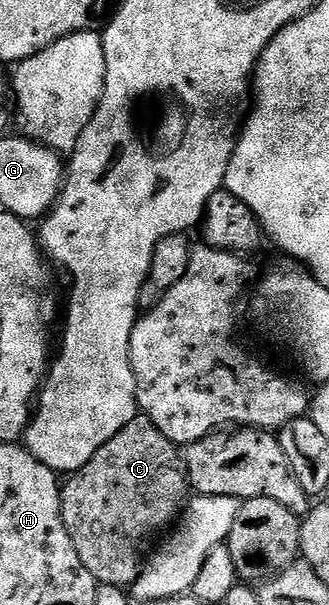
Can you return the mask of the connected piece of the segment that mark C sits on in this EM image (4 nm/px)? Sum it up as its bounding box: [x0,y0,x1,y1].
[61,413,188,588]

